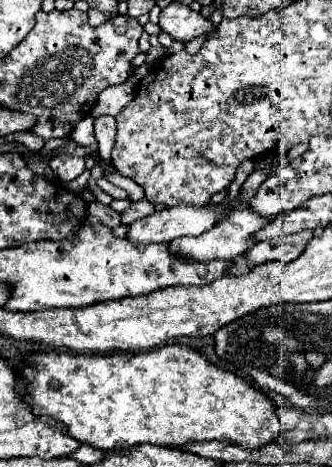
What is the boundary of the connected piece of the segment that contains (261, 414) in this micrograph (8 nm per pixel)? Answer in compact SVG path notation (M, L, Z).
M161 346L149 352L117 352L111 356L101 354L69 354L49 352L33 354L31 366L19 374L31 382L25 398L35 416L51 416L67 426L67 432L99 450L131 448L137 444L157 444L179 448L203 440L227 440L231 444L255 450L275 440L281 432L275 404L261 390L237 378L233 372L207 362L207 358L189 346Z

